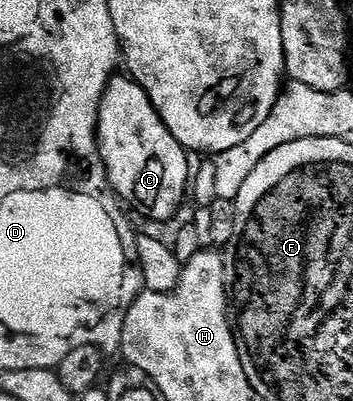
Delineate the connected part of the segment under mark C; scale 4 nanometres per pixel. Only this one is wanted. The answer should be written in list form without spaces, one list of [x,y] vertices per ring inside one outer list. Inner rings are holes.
[[[112,76],[107,81],[103,99],[99,105],[99,151],[105,164],[105,172],[112,190],[124,203],[132,202],[139,214],[155,222],[167,222],[179,210],[183,197],[188,197],[189,183],[193,178],[193,166],[187,163],[188,151],[173,137],[161,116],[153,108],[149,96],[130,76]]]

